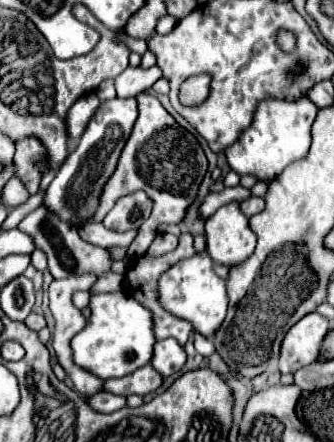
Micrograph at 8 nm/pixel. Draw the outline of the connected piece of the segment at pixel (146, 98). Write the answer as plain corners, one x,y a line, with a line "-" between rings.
141,93
137,95
137,103
139,103
139,119
133,127
133,133
127,145
123,147
123,153
119,157
119,163
113,175
105,183
95,215
87,219
87,223
101,221
105,213
111,209
111,203
115,203
119,197
127,193
143,189
153,201
157,227
145,229
145,235
141,235
141,241
133,241
131,245
131,249
135,251
133,257
137,257
137,251
145,251
151,245
153,237
157,235
159,225
177,225
185,219
187,207
195,201
199,185
207,173
207,157
199,141
163,109
159,99
147,93

